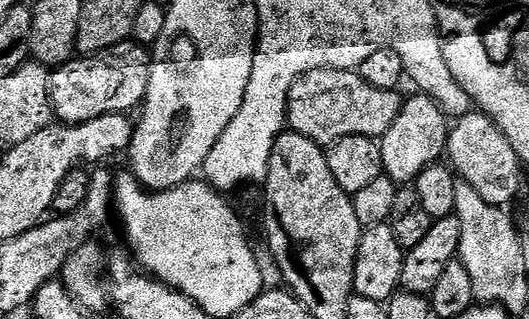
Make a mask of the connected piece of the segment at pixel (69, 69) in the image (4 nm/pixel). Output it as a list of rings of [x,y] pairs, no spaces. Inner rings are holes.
[[[136,43],[117,45],[100,55],[81,55],[60,66],[53,85],[53,111],[63,125],[83,125],[112,113],[128,114],[144,102],[149,86],[151,53]]]

